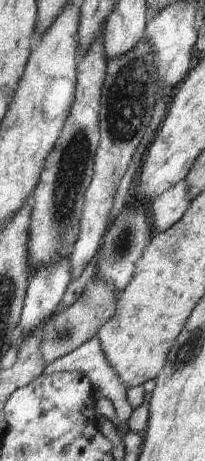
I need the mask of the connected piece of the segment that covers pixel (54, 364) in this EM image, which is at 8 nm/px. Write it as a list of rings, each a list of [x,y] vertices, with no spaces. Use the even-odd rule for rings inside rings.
[[[94,336],[89,338],[86,342],[83,342],[81,345],[78,345],[72,352],[57,358],[56,360],[50,361],[48,364],[43,365],[43,374],[49,375],[52,373],[61,373],[61,372],[74,372],[78,371],[86,375],[86,378],[91,382],[91,385],[98,389],[102,396],[105,396],[110,400],[112,406],[114,407],[117,419],[119,424],[116,427],[117,431],[120,433],[125,433],[127,430],[126,421],[127,418],[131,415],[131,410],[133,409],[130,405],[127,404],[125,397],[126,387],[123,385],[123,382],[118,378],[118,375],[114,372],[114,369],[106,362],[105,354],[101,349],[99,340]]]

